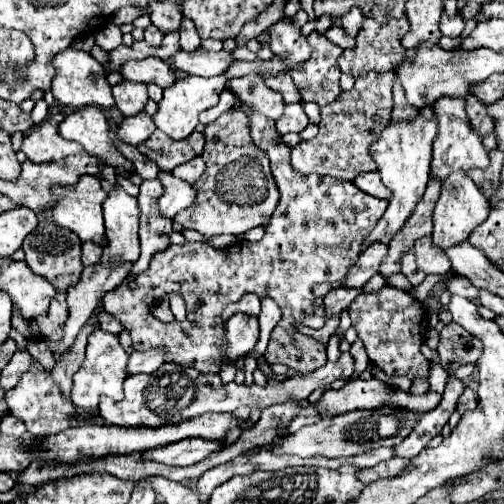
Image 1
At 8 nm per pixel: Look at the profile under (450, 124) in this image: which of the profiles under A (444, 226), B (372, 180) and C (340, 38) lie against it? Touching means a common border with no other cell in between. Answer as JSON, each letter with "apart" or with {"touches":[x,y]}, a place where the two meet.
{"A":{"touches":[453,172]},"B":"apart","C":"apart"}

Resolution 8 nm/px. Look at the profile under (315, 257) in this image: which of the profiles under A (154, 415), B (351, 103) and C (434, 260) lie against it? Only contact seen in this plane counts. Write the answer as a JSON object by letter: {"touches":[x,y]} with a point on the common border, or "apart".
{"A":{"touches":[191,367]},"B":{"touches":[313,174]},"C":"apart"}

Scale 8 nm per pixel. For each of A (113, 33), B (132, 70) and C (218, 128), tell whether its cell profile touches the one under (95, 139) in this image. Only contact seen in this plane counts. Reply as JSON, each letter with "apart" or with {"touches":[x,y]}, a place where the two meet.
{"A":"apart","B":"apart","C":"apart"}

